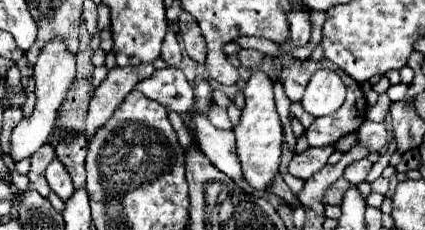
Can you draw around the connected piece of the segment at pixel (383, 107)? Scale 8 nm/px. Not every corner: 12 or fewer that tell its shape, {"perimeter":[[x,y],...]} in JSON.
{"perimeter":[[386,94],[368,108],[366,118],[384,122],[390,100]]}

